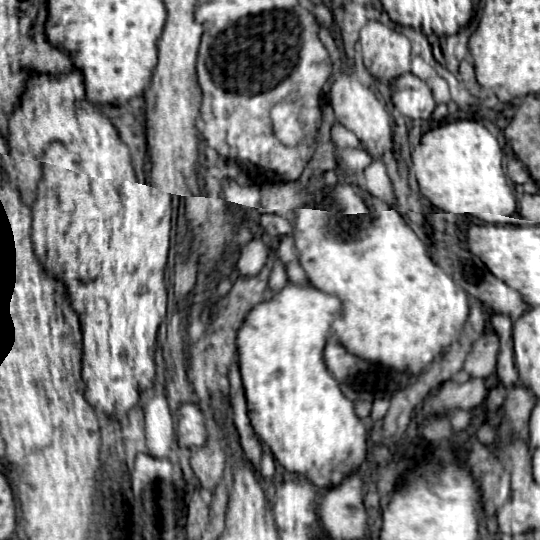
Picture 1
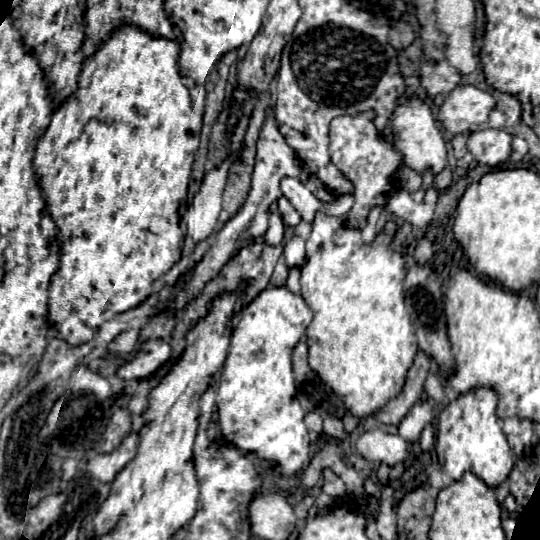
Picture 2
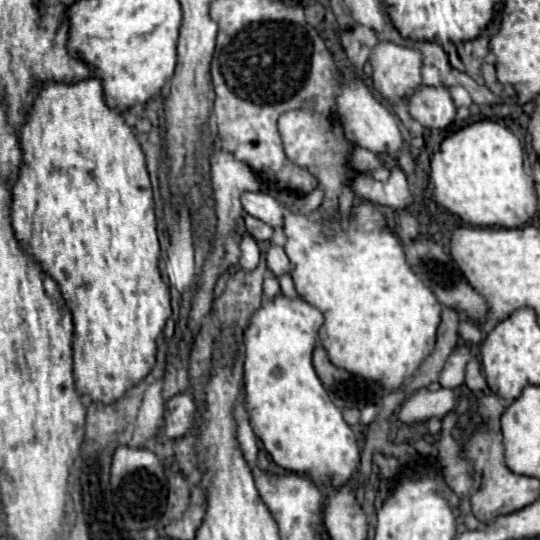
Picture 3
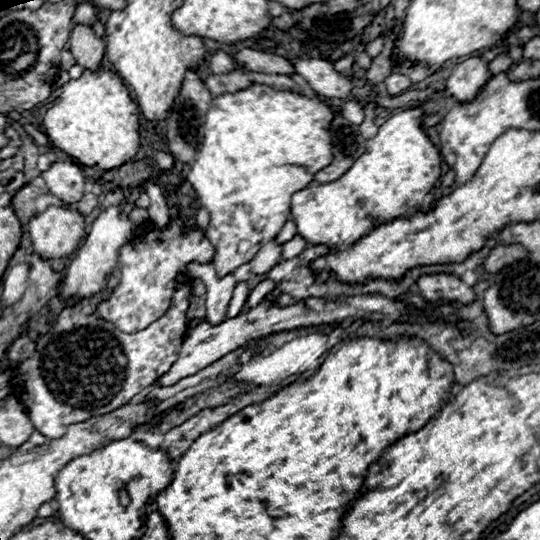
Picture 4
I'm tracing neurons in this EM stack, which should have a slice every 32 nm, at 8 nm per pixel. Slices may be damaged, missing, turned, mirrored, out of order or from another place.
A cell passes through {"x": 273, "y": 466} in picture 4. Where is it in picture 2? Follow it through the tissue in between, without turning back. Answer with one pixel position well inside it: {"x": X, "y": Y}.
{"x": 114, "y": 153}

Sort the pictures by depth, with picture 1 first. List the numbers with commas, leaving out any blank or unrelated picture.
1, 3, 2, 4

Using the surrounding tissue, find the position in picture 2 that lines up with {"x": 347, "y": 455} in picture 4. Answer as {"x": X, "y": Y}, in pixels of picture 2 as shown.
{"x": 84, "y": 219}

